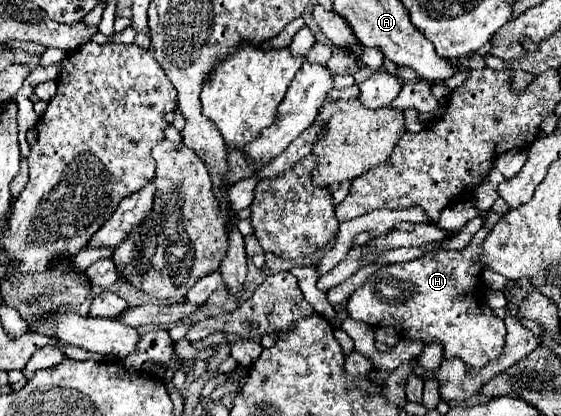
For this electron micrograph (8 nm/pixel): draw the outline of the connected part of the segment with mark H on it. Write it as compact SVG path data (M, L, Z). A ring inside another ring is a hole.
M481 226L481 230L475 234L471 244L463 252L439 250L439 252L429 252L411 262L383 266L347 302L349 318L371 324L371 326L393 326L403 338L421 340L423 344L439 342L443 346L445 360L459 358L465 362L469 370L483 368L485 364L497 360L497 356L501 356L505 348L507 330L505 330L505 322L493 314L493 310L489 308L485 300L481 268L477 268L477 256L481 254L481 242L485 242L485 236L489 234L489 230L491 230L489 226Z

